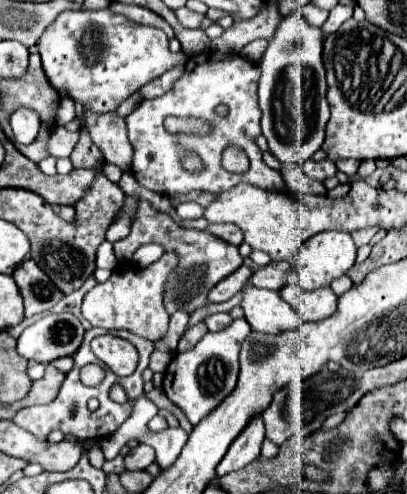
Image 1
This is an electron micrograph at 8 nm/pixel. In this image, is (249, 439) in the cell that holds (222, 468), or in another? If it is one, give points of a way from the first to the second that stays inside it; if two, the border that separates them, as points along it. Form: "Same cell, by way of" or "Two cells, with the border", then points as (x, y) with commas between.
Same cell, by way of (248, 451)

